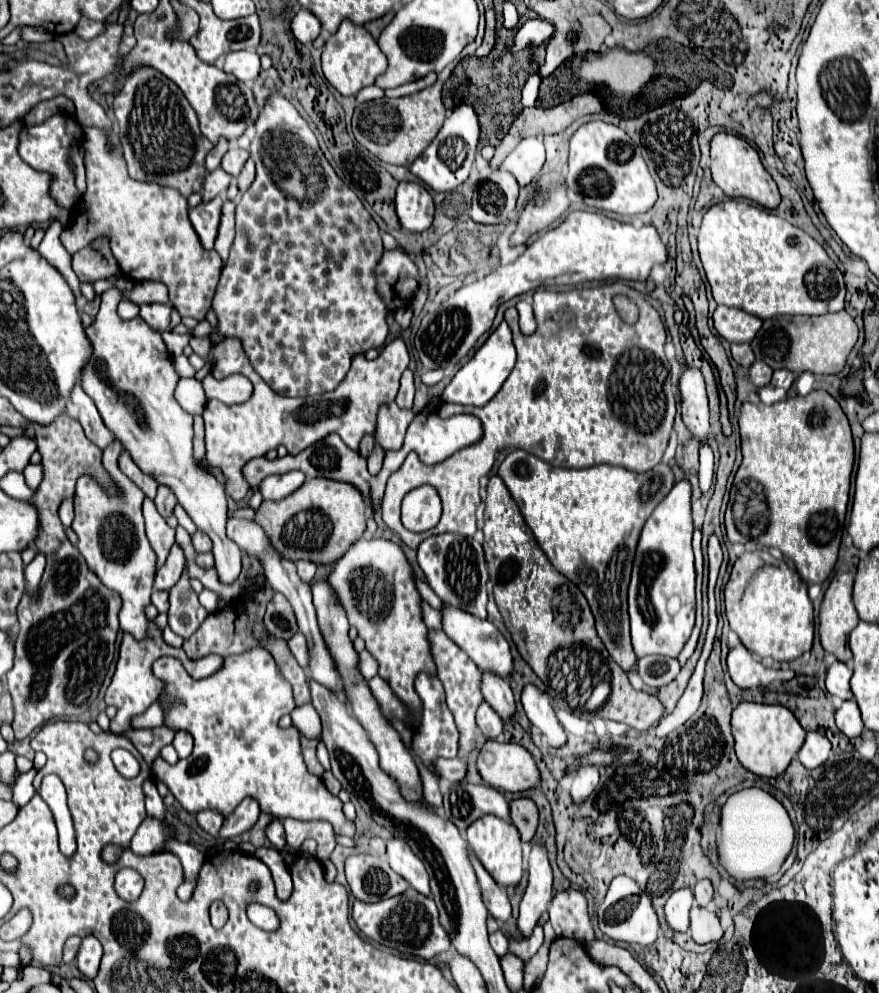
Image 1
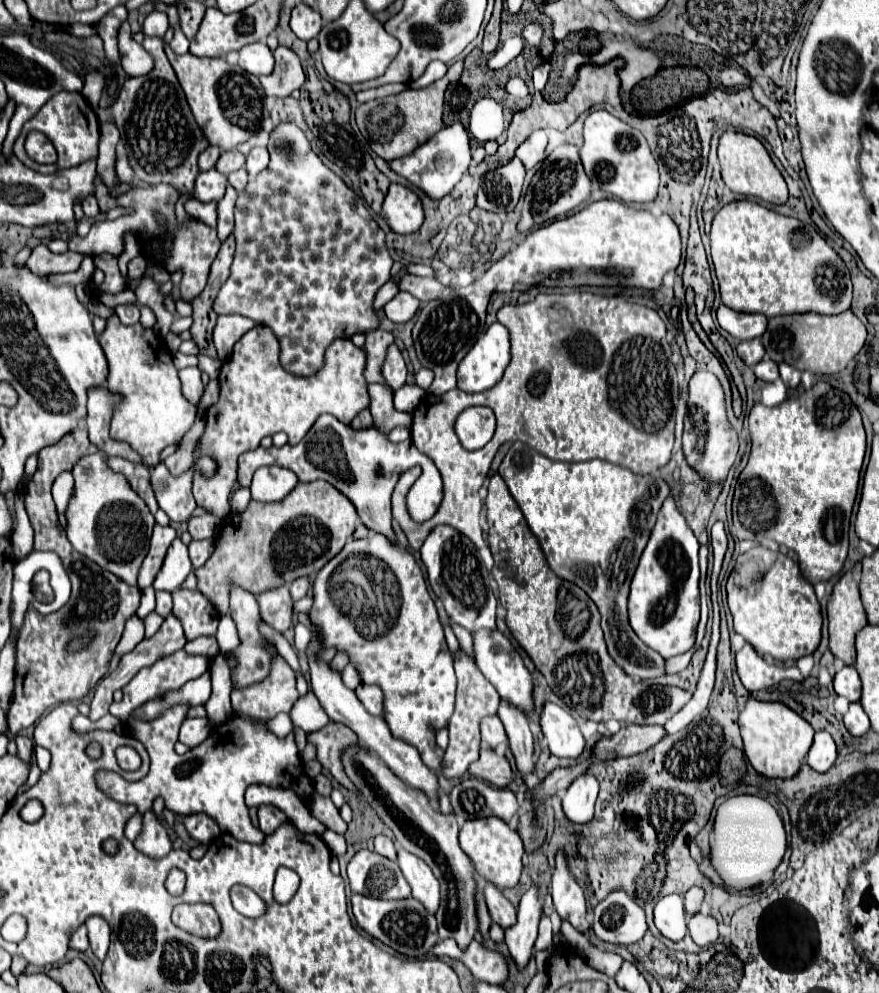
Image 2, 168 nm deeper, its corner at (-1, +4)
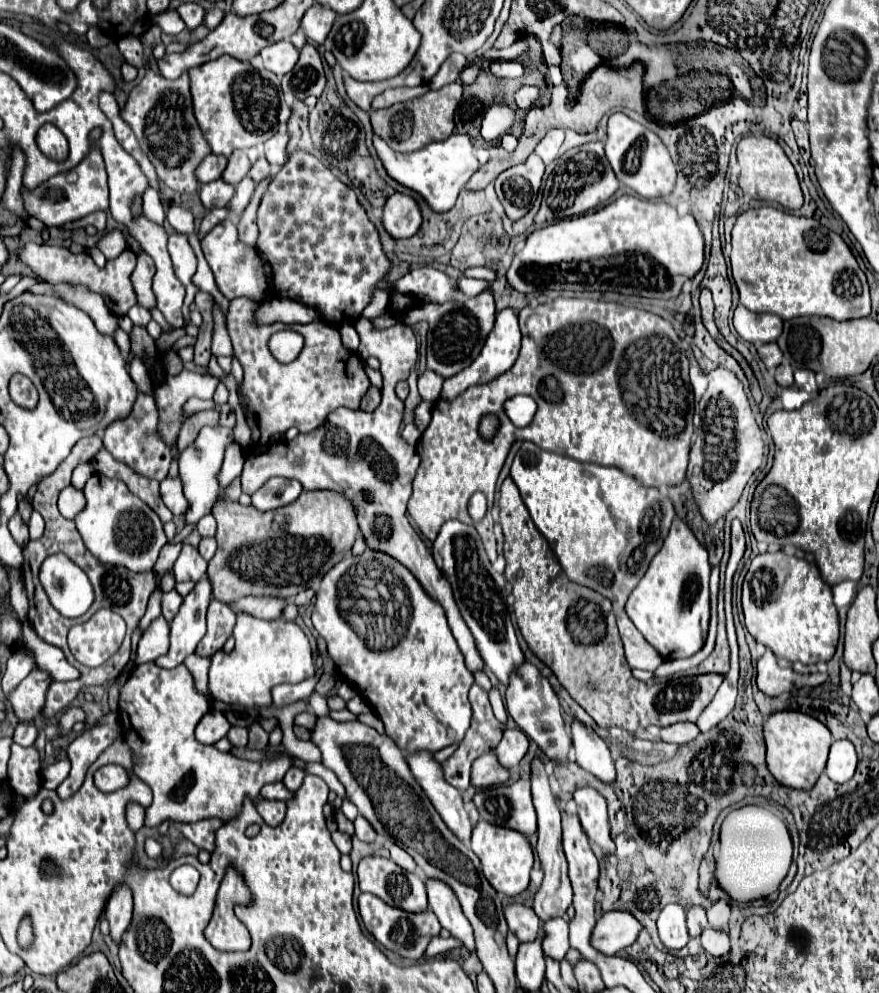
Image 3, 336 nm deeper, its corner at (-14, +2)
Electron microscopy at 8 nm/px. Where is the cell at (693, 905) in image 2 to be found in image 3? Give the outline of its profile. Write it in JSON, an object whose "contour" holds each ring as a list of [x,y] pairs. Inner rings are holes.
{"contour":[[[697,905],[687,909],[687,931],[689,931],[689,937],[699,937],[705,927],[707,927],[705,909],[697,907]]]}

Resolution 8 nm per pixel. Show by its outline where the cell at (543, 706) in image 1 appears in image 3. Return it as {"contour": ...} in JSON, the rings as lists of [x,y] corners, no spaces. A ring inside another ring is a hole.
{"contour":[[[577,719],[571,725],[571,737],[577,765],[593,773],[603,783],[615,783],[615,761],[607,743],[591,727],[583,725]]]}

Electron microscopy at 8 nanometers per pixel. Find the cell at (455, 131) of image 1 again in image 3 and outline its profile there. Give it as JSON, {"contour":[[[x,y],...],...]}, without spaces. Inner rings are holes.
{"contour":[[[373,135],[373,147],[377,149],[377,155],[387,175],[395,179],[397,183],[405,185],[407,189],[419,193],[427,201],[427,205],[437,213],[443,213],[455,205],[459,191],[467,185],[471,175],[479,169],[475,149],[467,135],[451,135],[445,141],[429,143],[423,149],[413,153],[397,153],[385,141],[381,141],[379,135]]]}

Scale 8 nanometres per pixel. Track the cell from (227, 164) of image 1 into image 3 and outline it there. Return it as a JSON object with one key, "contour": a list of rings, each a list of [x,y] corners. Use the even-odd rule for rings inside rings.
{"contour":[[[235,149],[235,153],[231,153],[231,157],[229,157],[229,163],[227,163],[221,179],[235,187],[247,173],[249,173],[249,159],[247,159],[245,151]]]}

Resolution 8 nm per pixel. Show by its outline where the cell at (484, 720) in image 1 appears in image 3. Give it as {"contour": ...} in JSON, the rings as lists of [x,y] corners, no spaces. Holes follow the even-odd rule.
{"contour":[[[507,729],[503,733],[501,743],[497,745],[495,753],[497,753],[497,761],[505,767],[505,769],[513,769],[515,765],[519,765],[519,761],[523,759],[523,755],[527,753],[529,747],[529,739],[525,737],[523,731],[517,729]]]}

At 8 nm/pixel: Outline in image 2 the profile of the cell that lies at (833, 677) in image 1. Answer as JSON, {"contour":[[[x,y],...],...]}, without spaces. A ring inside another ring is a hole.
{"contour":[[[844,665],[836,675],[834,675],[834,691],[848,701],[858,701],[860,699],[860,677],[854,667]]]}

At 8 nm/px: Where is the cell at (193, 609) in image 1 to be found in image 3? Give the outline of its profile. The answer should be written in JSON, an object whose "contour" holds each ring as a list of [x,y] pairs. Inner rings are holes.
{"contour":[[[213,599],[207,609],[207,633],[199,641],[195,653],[201,657],[211,657],[231,637],[233,627],[235,627],[235,613],[221,601]]]}

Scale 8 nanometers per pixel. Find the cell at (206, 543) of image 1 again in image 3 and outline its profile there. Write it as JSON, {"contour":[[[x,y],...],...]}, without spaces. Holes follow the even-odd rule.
{"contour":[[[205,515],[205,517],[197,523],[197,529],[199,529],[201,537],[213,537],[213,535],[215,535],[215,519],[213,519],[213,515]]]}

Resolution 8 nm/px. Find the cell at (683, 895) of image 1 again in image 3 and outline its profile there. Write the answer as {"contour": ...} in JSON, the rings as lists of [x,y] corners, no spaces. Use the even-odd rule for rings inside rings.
{"contour":[[[667,905],[657,917],[657,933],[661,943],[667,949],[681,949],[689,941],[687,933],[687,923],[685,923],[685,907],[681,905]]]}

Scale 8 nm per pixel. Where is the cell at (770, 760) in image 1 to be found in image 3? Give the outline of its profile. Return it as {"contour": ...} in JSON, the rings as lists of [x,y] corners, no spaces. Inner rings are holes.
{"contour":[[[779,711],[765,721],[765,743],[767,767],[779,783],[791,789],[811,789],[825,771],[833,735],[827,733],[827,727],[811,715],[799,711]]]}

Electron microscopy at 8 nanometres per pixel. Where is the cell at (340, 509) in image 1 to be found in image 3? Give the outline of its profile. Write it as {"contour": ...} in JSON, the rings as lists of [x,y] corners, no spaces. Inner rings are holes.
{"contour":[[[303,491],[297,501],[275,511],[257,511],[251,505],[243,507],[237,501],[225,499],[213,505],[211,515],[217,521],[217,551],[209,561],[207,575],[213,583],[213,597],[223,603],[231,603],[247,595],[291,599],[305,589],[315,589],[321,577],[351,551],[355,535],[359,533],[351,503],[333,491]]]}

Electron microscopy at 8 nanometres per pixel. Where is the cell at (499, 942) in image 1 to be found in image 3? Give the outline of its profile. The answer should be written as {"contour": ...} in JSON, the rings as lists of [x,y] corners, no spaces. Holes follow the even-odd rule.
{"contour":[[[427,879],[425,887],[429,895],[429,907],[437,915],[441,927],[445,927],[451,933],[451,937],[459,939],[467,951],[473,951],[473,929],[465,919],[455,893],[443,881],[437,879]]]}

